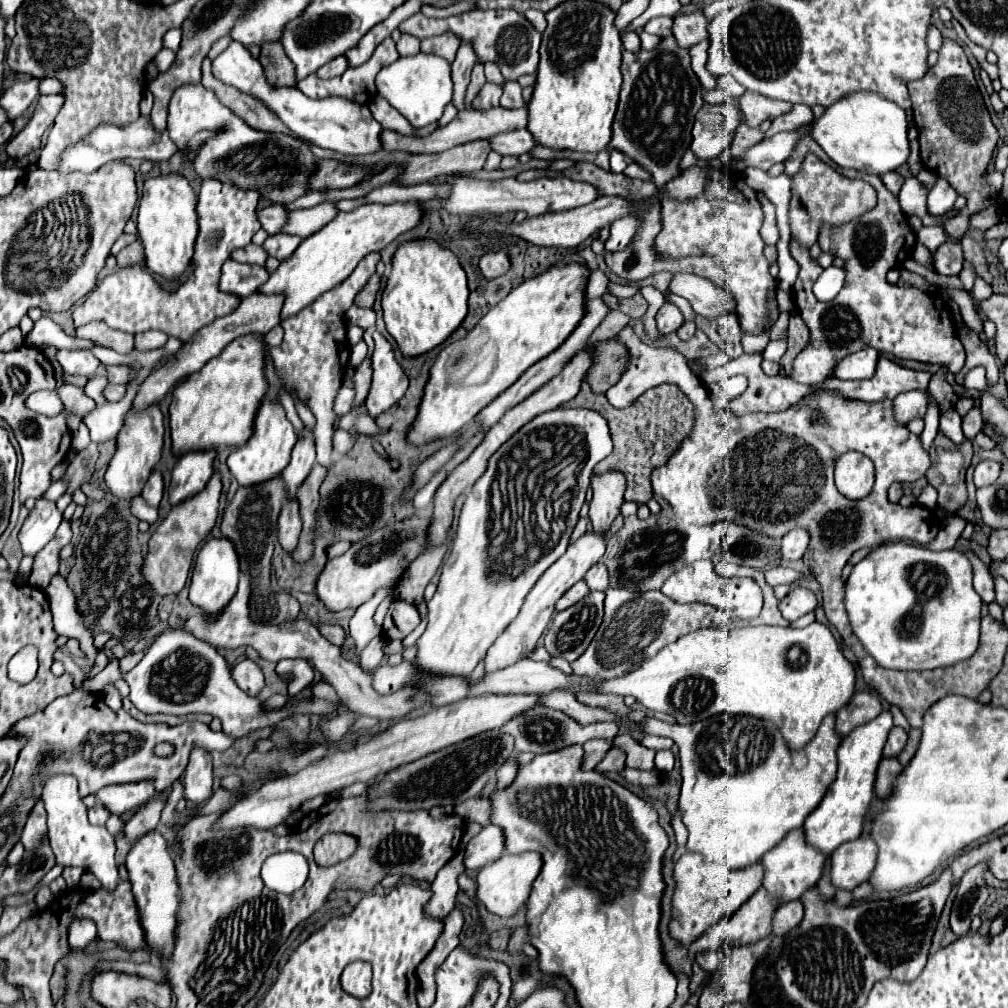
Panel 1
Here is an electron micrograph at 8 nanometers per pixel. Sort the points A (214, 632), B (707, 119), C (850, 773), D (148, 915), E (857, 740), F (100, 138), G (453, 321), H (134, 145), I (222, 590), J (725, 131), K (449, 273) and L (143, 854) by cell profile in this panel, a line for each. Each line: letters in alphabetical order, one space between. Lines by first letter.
A
B J
C E
D L
F H
G K
I

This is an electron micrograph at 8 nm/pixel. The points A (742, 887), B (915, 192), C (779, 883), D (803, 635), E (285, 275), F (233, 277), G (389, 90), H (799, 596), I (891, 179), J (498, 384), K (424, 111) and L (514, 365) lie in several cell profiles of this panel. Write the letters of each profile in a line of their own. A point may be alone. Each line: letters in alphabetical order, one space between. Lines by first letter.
A
B
C
D
E
F
G K
H
I
J L

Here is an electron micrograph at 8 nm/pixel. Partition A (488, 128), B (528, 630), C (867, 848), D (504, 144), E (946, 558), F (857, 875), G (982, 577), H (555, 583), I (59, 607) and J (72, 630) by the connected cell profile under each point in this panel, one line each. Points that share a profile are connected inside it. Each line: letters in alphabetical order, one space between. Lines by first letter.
A
B H
C F
D
E
G
I J

